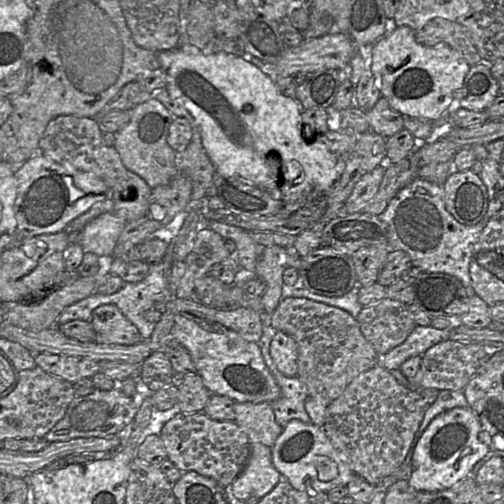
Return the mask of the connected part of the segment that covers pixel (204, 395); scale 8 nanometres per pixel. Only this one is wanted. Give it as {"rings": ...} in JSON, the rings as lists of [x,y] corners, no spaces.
{"rings":[[[197,373],[185,374],[178,390],[179,400],[176,410],[181,413],[202,412],[211,395]]]}

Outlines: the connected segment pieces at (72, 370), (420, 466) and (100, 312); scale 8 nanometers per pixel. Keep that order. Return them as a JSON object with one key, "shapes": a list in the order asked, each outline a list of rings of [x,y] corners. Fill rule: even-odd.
{"shapes":[[[[40,353],[35,355],[35,363],[46,373],[74,384],[82,379],[100,373],[100,363],[76,356]]],[[[456,407],[435,417],[421,435],[412,457],[409,485],[418,491],[448,489],[468,477],[474,465],[490,451],[479,440],[481,423],[470,407]]],[[[114,304],[97,307],[92,312],[90,322],[97,343],[134,345],[143,340],[137,327]]]]}

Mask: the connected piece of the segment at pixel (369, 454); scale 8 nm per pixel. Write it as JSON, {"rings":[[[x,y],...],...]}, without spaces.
{"rings":[[[381,364],[361,373],[327,409],[322,429],[346,458],[352,471],[372,485],[395,473],[404,463],[428,405],[418,388],[401,385]]]}

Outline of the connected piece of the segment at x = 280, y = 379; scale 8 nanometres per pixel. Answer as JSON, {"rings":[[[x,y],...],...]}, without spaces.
{"rings":[[[279,370],[272,373],[280,386],[281,394],[271,403],[276,422],[285,427],[291,420],[297,419],[303,423],[311,423],[305,409],[308,392],[305,384],[297,377],[287,377]]]}

